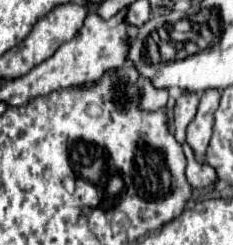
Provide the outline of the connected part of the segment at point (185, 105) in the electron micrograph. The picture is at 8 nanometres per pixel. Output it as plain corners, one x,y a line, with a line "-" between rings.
183,93
177,99
177,105
173,110
173,126
175,139
181,144
185,142
185,127
195,117
197,107
199,107
199,95
197,93

